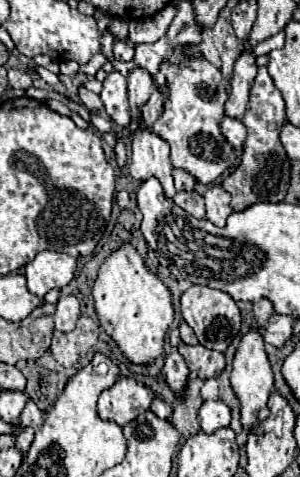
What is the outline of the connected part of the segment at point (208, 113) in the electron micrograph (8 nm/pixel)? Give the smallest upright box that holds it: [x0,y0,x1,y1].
[153,58,239,184]

